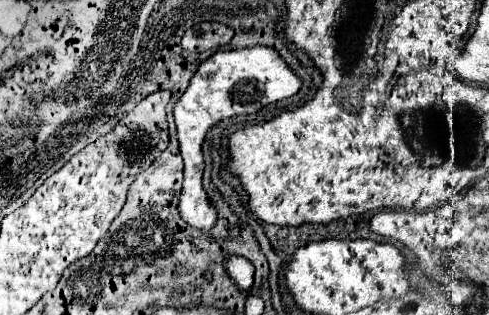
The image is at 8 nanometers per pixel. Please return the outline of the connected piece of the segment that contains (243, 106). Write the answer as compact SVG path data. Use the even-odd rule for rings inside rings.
M245 47L245 49L235 49L235 51L217 51L199 65L197 73L191 77L189 87L179 97L173 109L179 151L181 151L183 165L185 165L183 169L185 179L183 179L183 189L181 189L177 209L179 209L181 219L189 227L199 229L199 231L209 231L217 221L217 213L211 207L201 187L203 165L205 165L201 143L203 143L207 129L227 117L249 115L269 103L287 99L295 95L299 87L301 87L299 77L287 67L287 63L279 57L279 53L273 47Z

